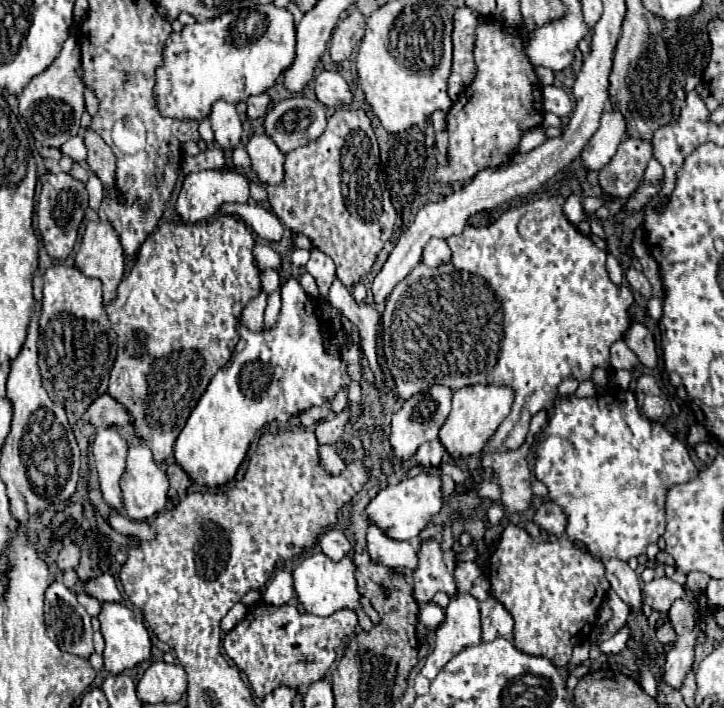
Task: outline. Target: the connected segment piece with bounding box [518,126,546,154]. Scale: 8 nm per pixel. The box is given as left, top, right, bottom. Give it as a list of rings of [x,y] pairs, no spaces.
[[[540,126],[540,128],[534,128],[534,130],[528,130],[528,132],[522,136],[520,144],[518,144],[518,152],[524,154],[524,152],[528,152],[528,150],[534,150],[534,148],[540,146],[542,142],[546,142],[546,136],[544,136],[542,126]]]

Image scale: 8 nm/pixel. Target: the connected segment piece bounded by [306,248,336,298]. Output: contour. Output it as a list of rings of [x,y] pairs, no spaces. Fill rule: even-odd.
[[[312,248],[310,250],[310,260],[306,264],[306,270],[314,276],[318,288],[320,288],[320,294],[322,298],[328,296],[328,290],[336,278],[336,272],[334,272],[334,262],[330,256],[326,256],[324,252]]]

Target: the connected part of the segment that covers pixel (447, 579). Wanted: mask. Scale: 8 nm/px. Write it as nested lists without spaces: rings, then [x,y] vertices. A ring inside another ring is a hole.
[[[422,538],[418,568],[414,570],[414,598],[420,604],[426,604],[436,592],[446,592],[452,598],[456,594],[456,584],[442,562],[442,550],[436,538]]]

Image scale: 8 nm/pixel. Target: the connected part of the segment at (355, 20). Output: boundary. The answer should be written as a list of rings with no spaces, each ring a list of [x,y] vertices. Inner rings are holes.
[[[350,12],[332,32],[330,40],[330,58],[334,64],[340,64],[350,58],[354,46],[364,36],[364,16],[360,12]]]

